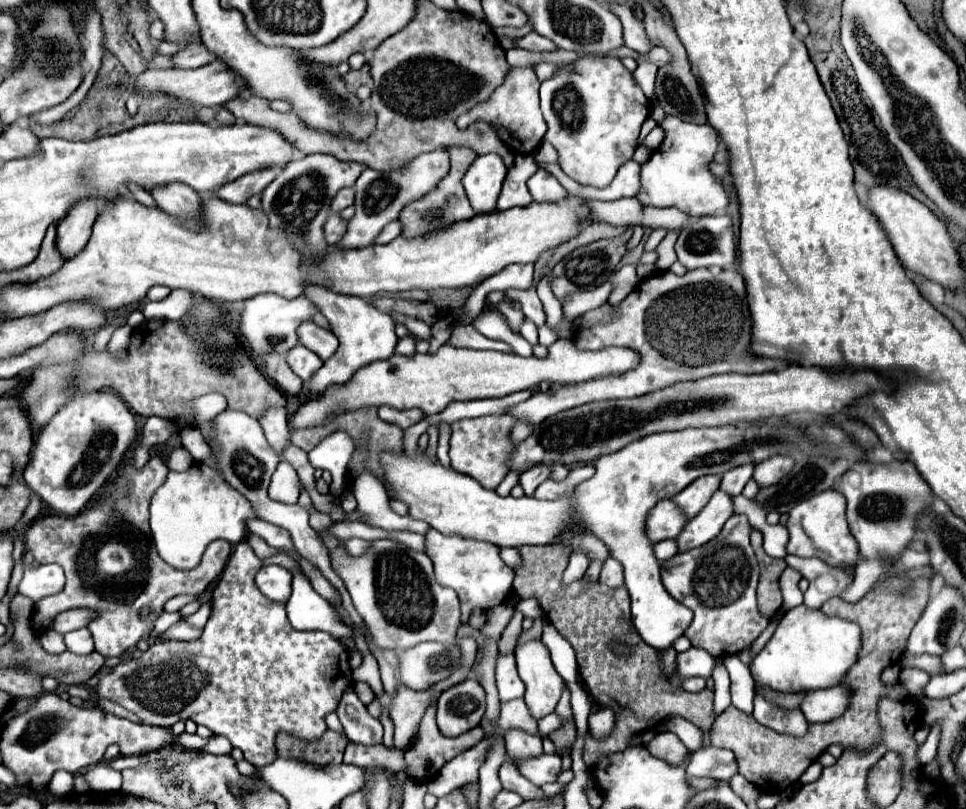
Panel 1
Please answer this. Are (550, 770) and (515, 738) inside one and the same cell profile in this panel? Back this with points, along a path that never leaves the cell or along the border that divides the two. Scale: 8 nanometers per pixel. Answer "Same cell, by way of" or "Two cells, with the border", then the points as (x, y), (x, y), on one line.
Two cells, with the border (512, 761), (523, 761), (527, 758), (539, 757), (541, 754), (544, 753)

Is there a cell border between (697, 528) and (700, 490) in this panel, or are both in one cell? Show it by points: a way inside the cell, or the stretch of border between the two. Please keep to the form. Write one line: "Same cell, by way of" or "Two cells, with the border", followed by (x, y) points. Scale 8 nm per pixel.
Two cells, with the border (686, 522), (690, 522), (695, 518), (709, 503), (713, 494), (720, 489)

